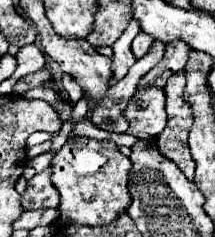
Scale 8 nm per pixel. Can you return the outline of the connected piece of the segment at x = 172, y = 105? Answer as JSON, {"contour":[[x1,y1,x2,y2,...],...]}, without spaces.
{"contour":[[178,71,168,79,164,87,168,123,162,135,154,137,154,145,164,157,174,161,182,169,182,173,192,181,194,159,188,151,188,133,192,129,194,117,192,117,192,107,188,107,184,99,184,87,186,87,186,71]]}

